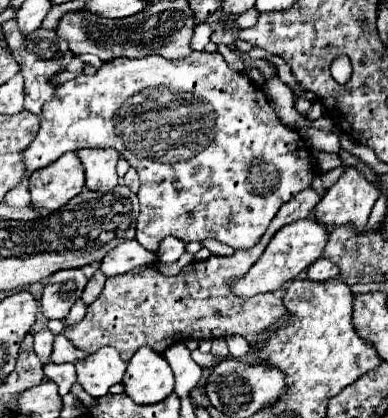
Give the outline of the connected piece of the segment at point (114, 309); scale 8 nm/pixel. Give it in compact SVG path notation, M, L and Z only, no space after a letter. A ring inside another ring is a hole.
M311 188L299 192L291 202L279 208L279 214L275 214L271 226L267 228L259 244L255 244L255 248L235 250L231 256L211 256L203 262L191 262L191 266L181 270L177 276L161 274L155 264L139 266L119 276L109 276L99 298L87 308L85 318L75 326L65 328L63 334L71 340L73 346L79 346L79 350L87 354L103 346L113 346L119 350L125 362L129 362L141 346L149 346L155 352L163 354L175 338L203 340L239 334L251 346L259 346L261 338L275 324L289 318L287 308L283 308L283 300L275 292L265 292L247 300L239 298L231 290L231 280L235 282L255 264L255 260L263 254L265 246L281 226L309 218L319 200L321 196Z

